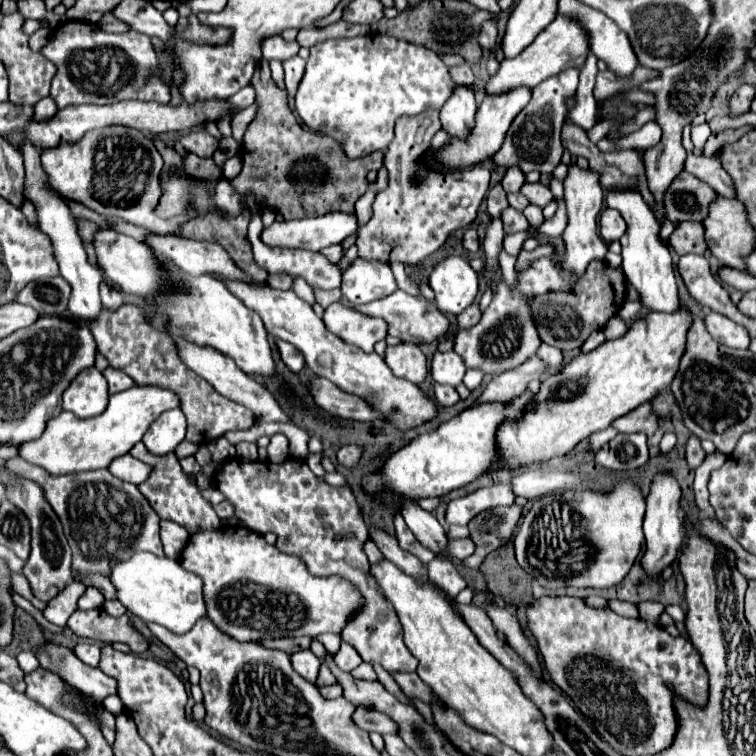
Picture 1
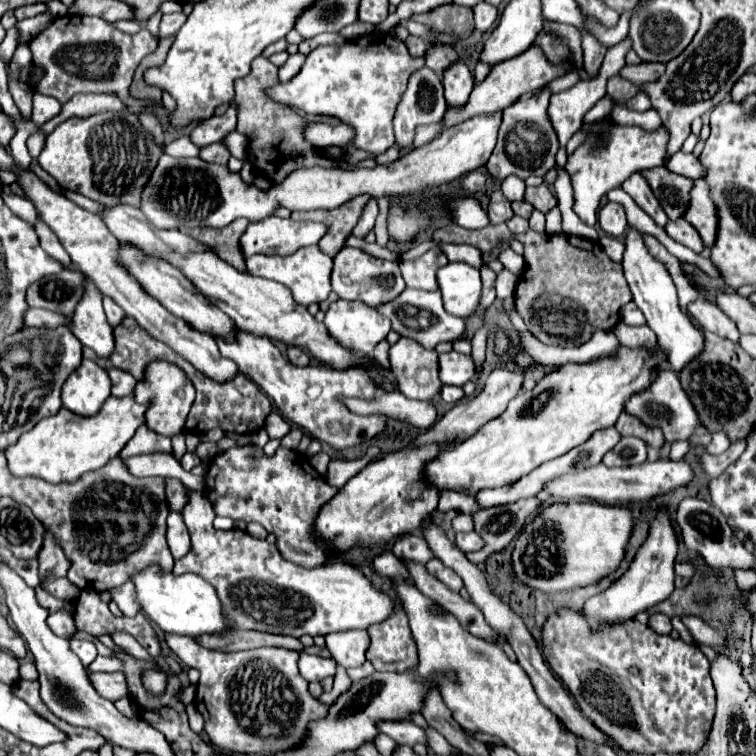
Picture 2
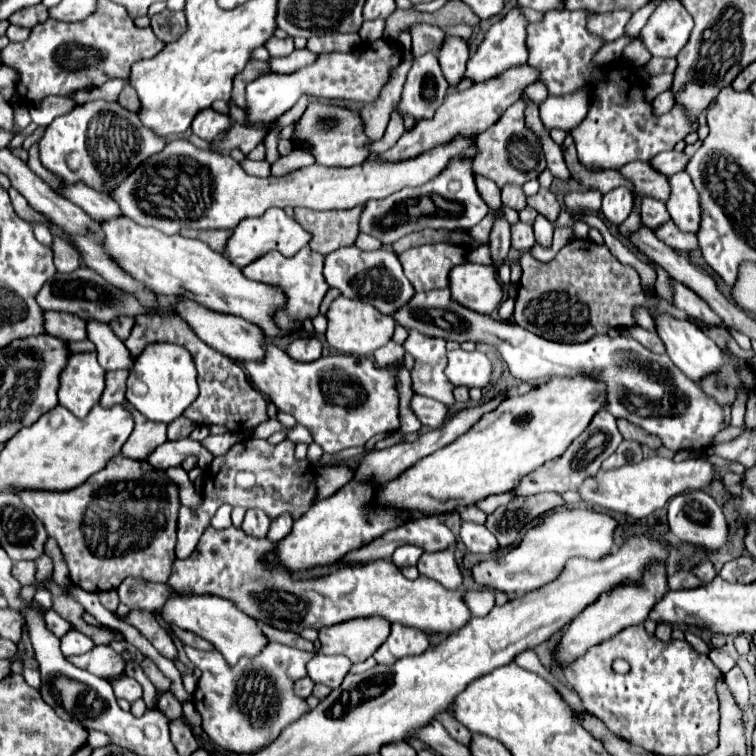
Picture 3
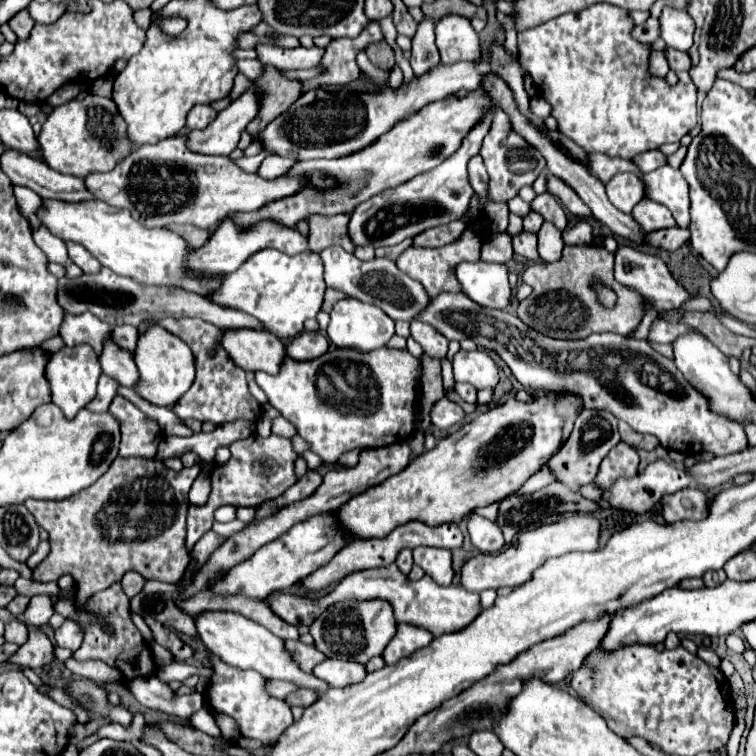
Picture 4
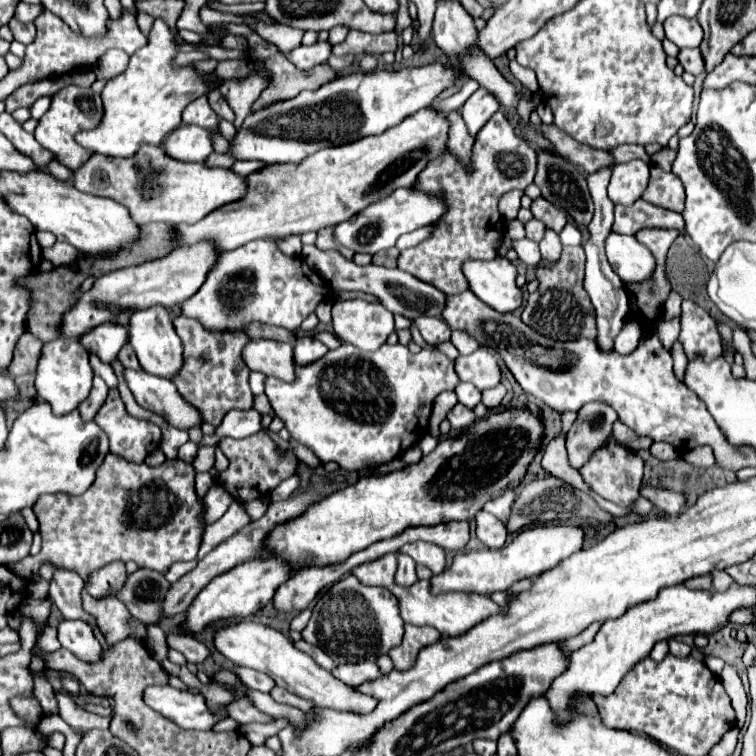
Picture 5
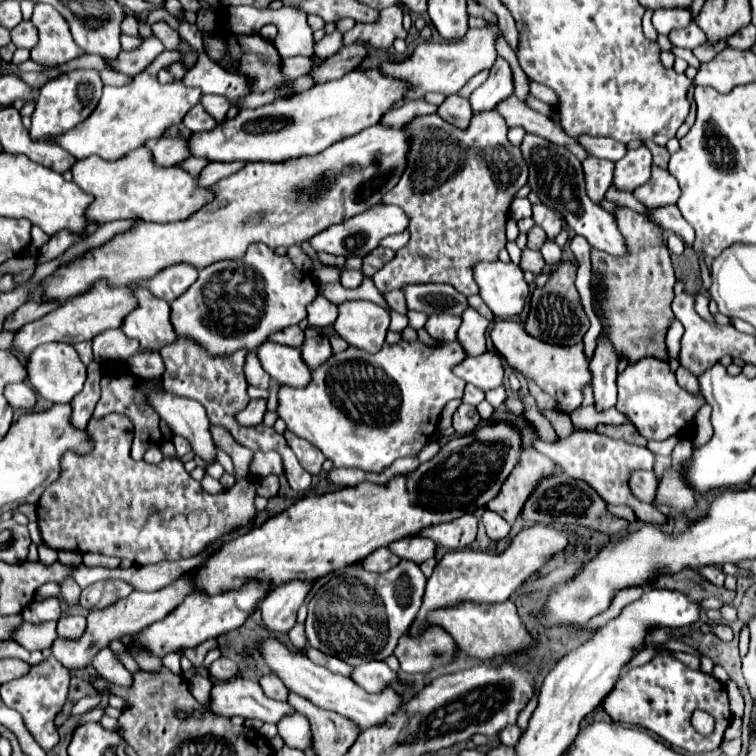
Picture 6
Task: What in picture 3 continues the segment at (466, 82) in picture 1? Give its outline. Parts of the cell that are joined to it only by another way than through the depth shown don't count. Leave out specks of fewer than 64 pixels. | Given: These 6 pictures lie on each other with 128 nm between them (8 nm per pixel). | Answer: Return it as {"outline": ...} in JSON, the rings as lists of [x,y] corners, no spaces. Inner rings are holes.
{"outline":[[[430,24],[412,26],[412,54],[422,56],[426,52],[438,52],[444,44],[444,32]]]}

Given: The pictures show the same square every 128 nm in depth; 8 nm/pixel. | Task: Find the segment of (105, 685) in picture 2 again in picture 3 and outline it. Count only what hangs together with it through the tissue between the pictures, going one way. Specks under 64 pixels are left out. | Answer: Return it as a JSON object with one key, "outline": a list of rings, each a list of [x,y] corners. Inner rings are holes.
{"outline":[[[122,676],[118,680],[112,680],[110,684],[112,684],[112,690],[114,690],[116,698],[124,698],[128,702],[134,702],[134,700],[142,698],[142,686],[130,676]]]}

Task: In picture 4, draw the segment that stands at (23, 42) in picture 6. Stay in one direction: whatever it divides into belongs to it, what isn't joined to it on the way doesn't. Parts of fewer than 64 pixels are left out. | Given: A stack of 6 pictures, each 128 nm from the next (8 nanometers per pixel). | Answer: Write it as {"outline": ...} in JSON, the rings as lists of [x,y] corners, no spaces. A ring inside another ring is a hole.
{"outline":[[[22,10],[22,12],[18,12],[8,24],[10,24],[10,28],[16,32],[16,36],[18,36],[20,40],[24,40],[24,38],[30,36],[30,30],[32,30],[32,26],[34,26],[34,20],[32,20],[32,16],[28,14],[28,10]]]}

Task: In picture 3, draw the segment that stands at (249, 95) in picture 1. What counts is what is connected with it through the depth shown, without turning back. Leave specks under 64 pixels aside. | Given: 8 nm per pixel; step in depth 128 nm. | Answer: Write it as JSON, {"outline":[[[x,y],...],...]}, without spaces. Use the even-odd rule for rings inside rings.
{"outline":[[[208,108],[196,116],[196,120],[192,122],[192,132],[198,138],[210,142],[216,136],[224,134],[226,130],[230,130],[230,124],[232,124],[232,120],[228,114],[220,114],[220,112]]]}

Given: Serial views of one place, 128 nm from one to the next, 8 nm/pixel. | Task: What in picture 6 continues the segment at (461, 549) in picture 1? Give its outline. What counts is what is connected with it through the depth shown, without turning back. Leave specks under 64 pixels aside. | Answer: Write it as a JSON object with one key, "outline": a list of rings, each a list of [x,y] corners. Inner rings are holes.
{"outline":[[[484,510],[482,522],[484,522],[484,528],[486,528],[488,538],[494,540],[494,542],[504,540],[508,536],[508,532],[510,532],[510,524],[504,518],[496,516],[496,512],[492,512],[492,510]]]}

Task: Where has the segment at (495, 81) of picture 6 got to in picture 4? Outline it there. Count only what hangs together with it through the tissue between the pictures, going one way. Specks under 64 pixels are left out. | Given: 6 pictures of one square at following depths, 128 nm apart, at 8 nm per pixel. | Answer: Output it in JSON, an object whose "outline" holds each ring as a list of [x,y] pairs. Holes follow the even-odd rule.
{"outline":[[[484,120],[484,124],[478,124],[472,128],[472,132],[464,138],[462,146],[448,156],[440,166],[434,170],[428,170],[420,176],[414,176],[412,180],[384,190],[364,202],[360,202],[354,208],[352,220],[348,224],[350,236],[356,246],[394,246],[400,244],[408,236],[418,236],[420,232],[448,224],[452,220],[462,220],[466,212],[470,210],[470,200],[474,196],[474,190],[468,180],[468,160],[478,154],[482,138],[486,136],[492,120]]]}

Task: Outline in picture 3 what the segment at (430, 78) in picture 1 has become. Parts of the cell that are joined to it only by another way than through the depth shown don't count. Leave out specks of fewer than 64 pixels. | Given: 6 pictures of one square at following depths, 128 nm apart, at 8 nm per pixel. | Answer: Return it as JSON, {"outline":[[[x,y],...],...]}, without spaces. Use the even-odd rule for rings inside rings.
{"outline":[[[374,40],[358,54],[318,54],[316,62],[310,66],[300,68],[292,74],[268,74],[260,76],[246,88],[246,100],[248,100],[248,122],[272,122],[280,118],[284,112],[288,112],[302,96],[318,98],[318,100],[348,100],[354,110],[362,110],[366,104],[372,104],[378,96],[382,86],[390,80],[394,68],[398,68],[402,62],[402,50],[398,44],[392,44],[390,54],[390,40]]]}

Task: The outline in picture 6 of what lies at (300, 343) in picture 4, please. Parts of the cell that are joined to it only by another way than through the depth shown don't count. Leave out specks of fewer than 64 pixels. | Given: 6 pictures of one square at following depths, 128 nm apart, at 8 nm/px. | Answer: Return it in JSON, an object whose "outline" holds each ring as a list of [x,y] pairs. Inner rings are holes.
{"outline":[[[318,336],[318,338],[306,338],[302,348],[302,360],[304,364],[312,370],[312,368],[318,368],[320,364],[324,364],[324,360],[328,360],[328,356],[332,356],[332,348],[330,348],[330,342],[324,338],[324,336]]]}

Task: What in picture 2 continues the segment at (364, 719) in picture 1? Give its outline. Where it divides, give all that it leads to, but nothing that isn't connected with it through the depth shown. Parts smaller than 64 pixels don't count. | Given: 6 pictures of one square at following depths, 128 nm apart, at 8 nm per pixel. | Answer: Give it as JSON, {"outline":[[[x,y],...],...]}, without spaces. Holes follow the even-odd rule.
{"outline":[[[382,720],[376,724],[376,728],[390,736],[392,740],[396,740],[398,744],[408,744],[408,746],[414,746],[416,742],[424,740],[426,742],[426,734],[422,728],[418,728],[414,722],[408,722],[408,720]]]}

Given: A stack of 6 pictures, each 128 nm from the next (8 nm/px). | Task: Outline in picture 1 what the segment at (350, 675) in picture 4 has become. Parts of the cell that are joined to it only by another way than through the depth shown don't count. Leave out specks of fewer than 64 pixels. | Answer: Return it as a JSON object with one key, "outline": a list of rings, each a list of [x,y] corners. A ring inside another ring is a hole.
{"outline":[[[300,650],[300,652],[290,654],[290,662],[292,662],[292,668],[304,680],[308,680],[308,682],[314,682],[316,680],[316,672],[320,668],[320,660],[310,650]]]}

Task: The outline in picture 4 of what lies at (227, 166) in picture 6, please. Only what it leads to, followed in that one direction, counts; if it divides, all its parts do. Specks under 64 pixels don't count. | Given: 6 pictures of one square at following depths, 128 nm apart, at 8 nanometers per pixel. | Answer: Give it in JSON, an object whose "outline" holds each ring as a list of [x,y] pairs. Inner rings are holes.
{"outline":[[[268,156],[268,158],[262,162],[262,166],[260,166],[258,174],[260,174],[260,176],[264,176],[264,178],[278,178],[278,176],[284,176],[284,174],[286,174],[286,170],[290,170],[290,168],[292,168],[292,164],[296,164],[296,160],[294,160],[294,158]]]}

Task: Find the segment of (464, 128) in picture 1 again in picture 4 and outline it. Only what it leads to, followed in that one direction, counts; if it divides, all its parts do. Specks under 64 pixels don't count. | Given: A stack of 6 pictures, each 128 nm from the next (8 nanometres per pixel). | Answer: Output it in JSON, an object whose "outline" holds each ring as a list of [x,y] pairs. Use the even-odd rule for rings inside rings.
{"outline":[[[444,16],[436,24],[436,46],[446,66],[462,60],[480,60],[482,56],[478,34],[462,16]]]}

